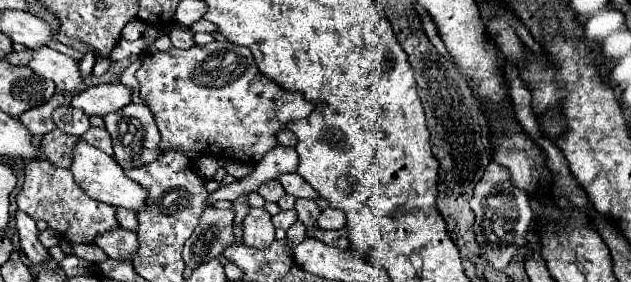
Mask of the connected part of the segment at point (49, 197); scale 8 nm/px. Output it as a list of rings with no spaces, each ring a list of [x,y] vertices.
[[[29,160],[25,164],[25,182],[17,194],[17,206],[33,220],[45,220],[55,232],[69,242],[91,244],[97,232],[107,232],[109,228],[119,228],[115,220],[115,208],[109,204],[89,198],[73,180],[71,172],[57,168],[47,160]]]

